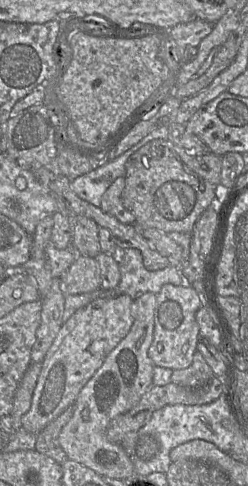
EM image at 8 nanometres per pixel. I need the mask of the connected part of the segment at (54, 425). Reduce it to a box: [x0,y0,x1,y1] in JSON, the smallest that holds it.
[35,406,74,464]

